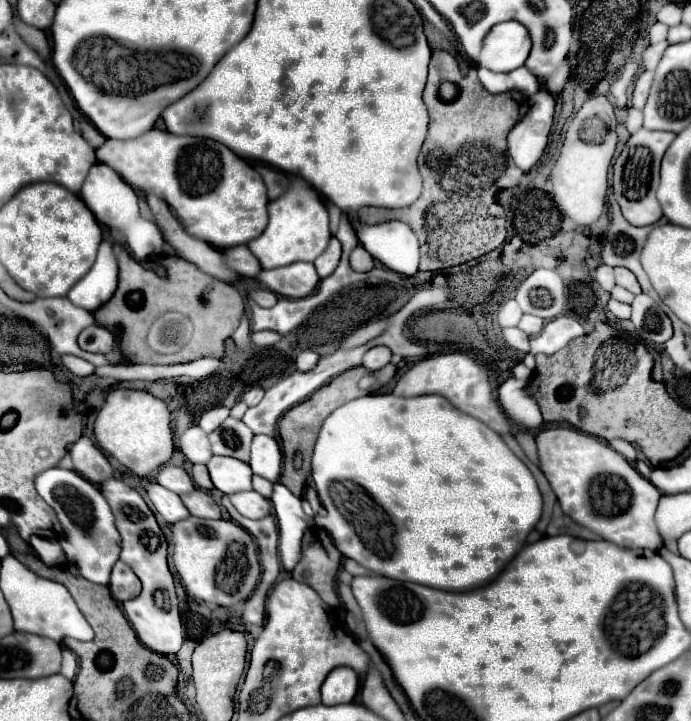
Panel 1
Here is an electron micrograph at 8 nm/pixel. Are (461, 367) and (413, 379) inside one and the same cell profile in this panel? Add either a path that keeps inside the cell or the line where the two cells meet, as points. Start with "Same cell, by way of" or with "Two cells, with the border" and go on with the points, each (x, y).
Same cell, by way of (459, 359)

